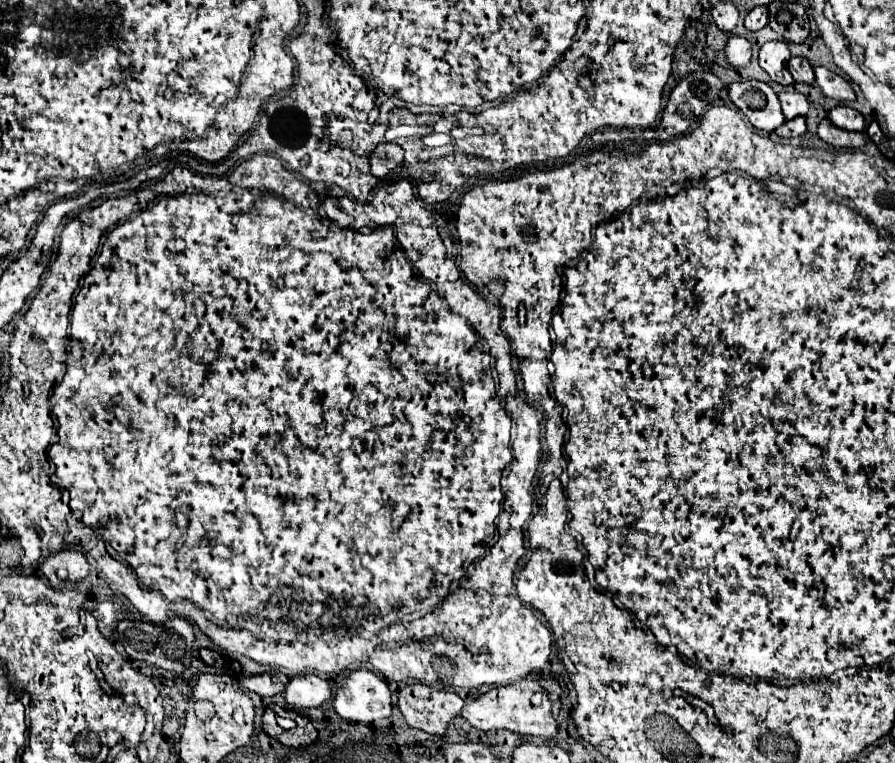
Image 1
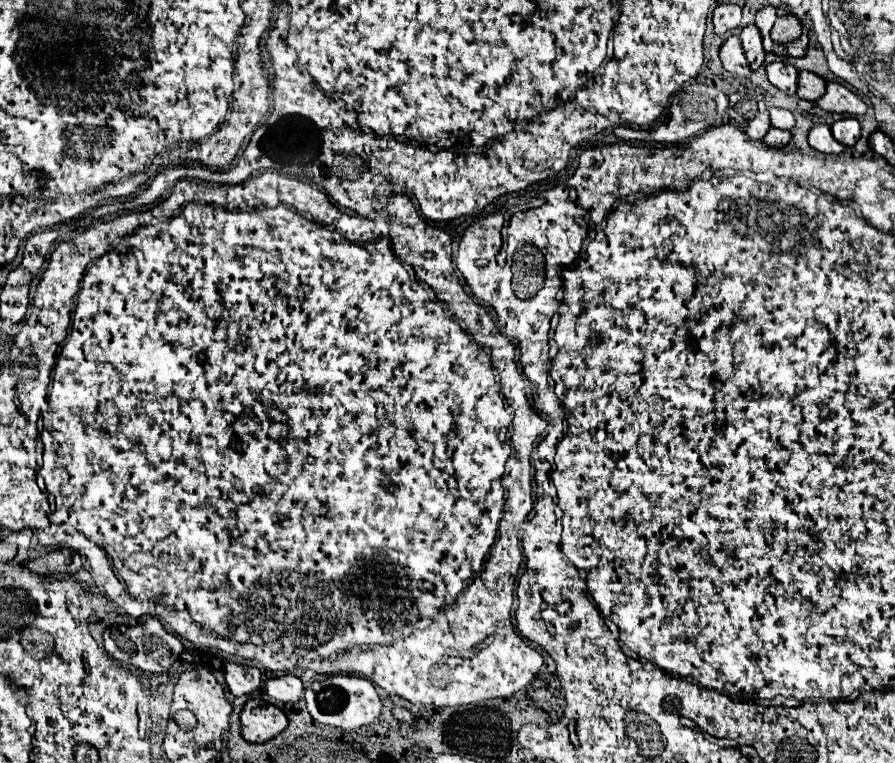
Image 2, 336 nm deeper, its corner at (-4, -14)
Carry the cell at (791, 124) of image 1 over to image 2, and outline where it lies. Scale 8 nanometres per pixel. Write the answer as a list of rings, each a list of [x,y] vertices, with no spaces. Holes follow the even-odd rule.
[[[769,128],[769,132],[763,138],[763,142],[771,148],[783,148],[787,146],[789,140],[791,140],[791,134],[787,130],[775,130],[775,128]]]

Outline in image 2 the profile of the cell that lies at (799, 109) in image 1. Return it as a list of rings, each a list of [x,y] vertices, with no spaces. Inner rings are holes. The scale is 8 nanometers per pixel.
[[[769,108],[769,118],[771,118],[773,128],[791,130],[795,126],[795,116],[791,112],[787,112],[785,108]]]

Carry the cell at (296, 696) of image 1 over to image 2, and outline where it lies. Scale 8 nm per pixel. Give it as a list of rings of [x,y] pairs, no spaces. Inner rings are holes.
[[[285,674],[277,678],[269,678],[265,682],[265,692],[271,700],[277,702],[297,702],[303,698],[303,684],[297,676]]]

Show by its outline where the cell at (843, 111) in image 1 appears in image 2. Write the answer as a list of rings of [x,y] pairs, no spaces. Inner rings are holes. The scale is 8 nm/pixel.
[[[843,118],[843,120],[837,120],[833,126],[831,126],[831,132],[833,132],[833,138],[843,144],[843,146],[853,146],[857,140],[859,140],[859,134],[861,134],[861,128],[859,128],[859,122],[855,118]]]

